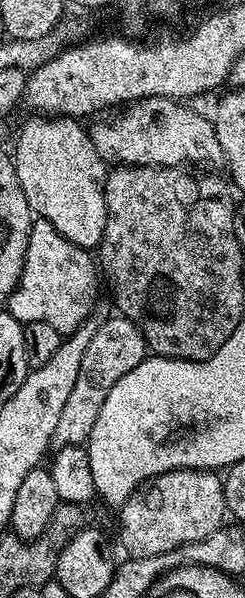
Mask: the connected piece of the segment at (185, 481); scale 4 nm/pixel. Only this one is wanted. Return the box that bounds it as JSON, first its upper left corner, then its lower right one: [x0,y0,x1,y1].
[117,470,228,558]

